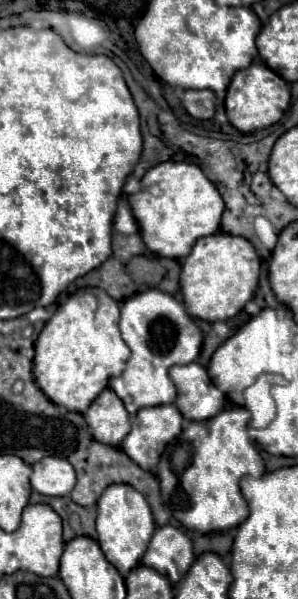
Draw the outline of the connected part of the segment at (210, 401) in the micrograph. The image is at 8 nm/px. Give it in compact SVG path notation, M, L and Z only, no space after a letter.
M198 362L172 366L170 378L178 390L176 406L188 420L208 420L224 408L226 396L212 384L208 372Z

